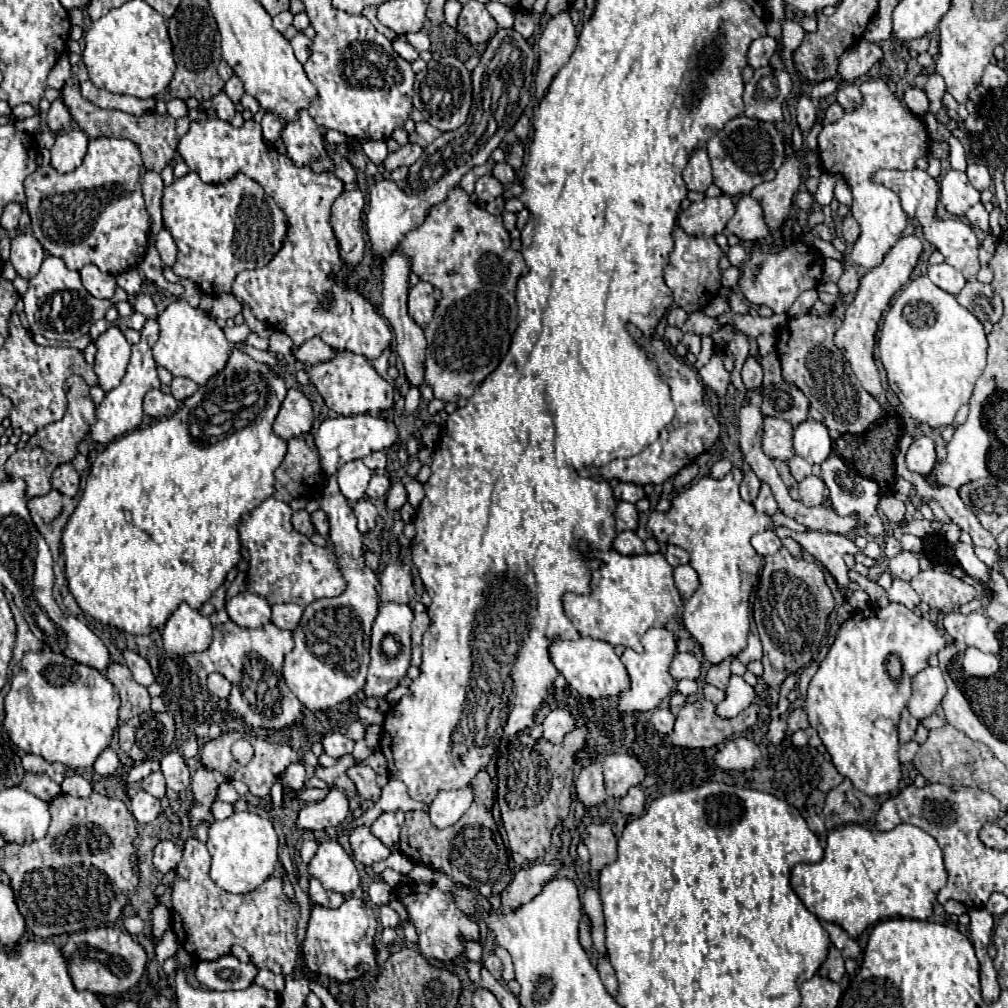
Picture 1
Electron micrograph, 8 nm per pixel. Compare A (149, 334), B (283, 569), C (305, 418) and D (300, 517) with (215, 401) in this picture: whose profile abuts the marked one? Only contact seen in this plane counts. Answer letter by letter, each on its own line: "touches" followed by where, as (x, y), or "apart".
A: touches (121, 436)
B: touches (247, 512)
C: touches (276, 416)
D: apart

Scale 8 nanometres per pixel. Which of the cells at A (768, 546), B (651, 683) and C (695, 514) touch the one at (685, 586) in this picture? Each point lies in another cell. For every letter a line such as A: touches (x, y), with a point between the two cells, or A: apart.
A: apart
B: apart
C: touches (698, 580)

